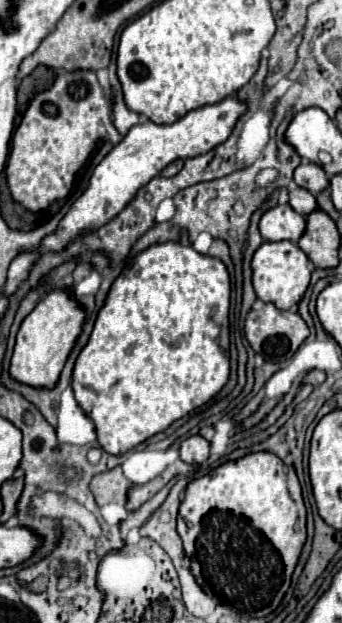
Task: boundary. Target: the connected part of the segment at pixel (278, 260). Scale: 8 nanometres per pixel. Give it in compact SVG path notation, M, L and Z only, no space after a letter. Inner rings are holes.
M288 240L264 242L252 258L252 284L254 284L256 296L262 302L272 302L276 308L282 308L282 310L290 310L302 300L302 296L310 286L310 274L312 274L312 264L308 256L302 252L298 244Z

